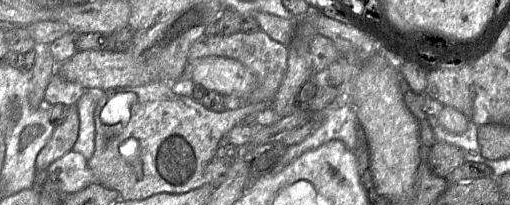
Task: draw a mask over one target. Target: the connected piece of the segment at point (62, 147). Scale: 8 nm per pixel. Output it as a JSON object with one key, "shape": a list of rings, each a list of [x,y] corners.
{"shape":[[[76,105],[69,106],[67,117],[63,123],[55,126],[54,132],[36,158],[36,170],[47,167],[73,149],[78,138],[80,126]]]}

